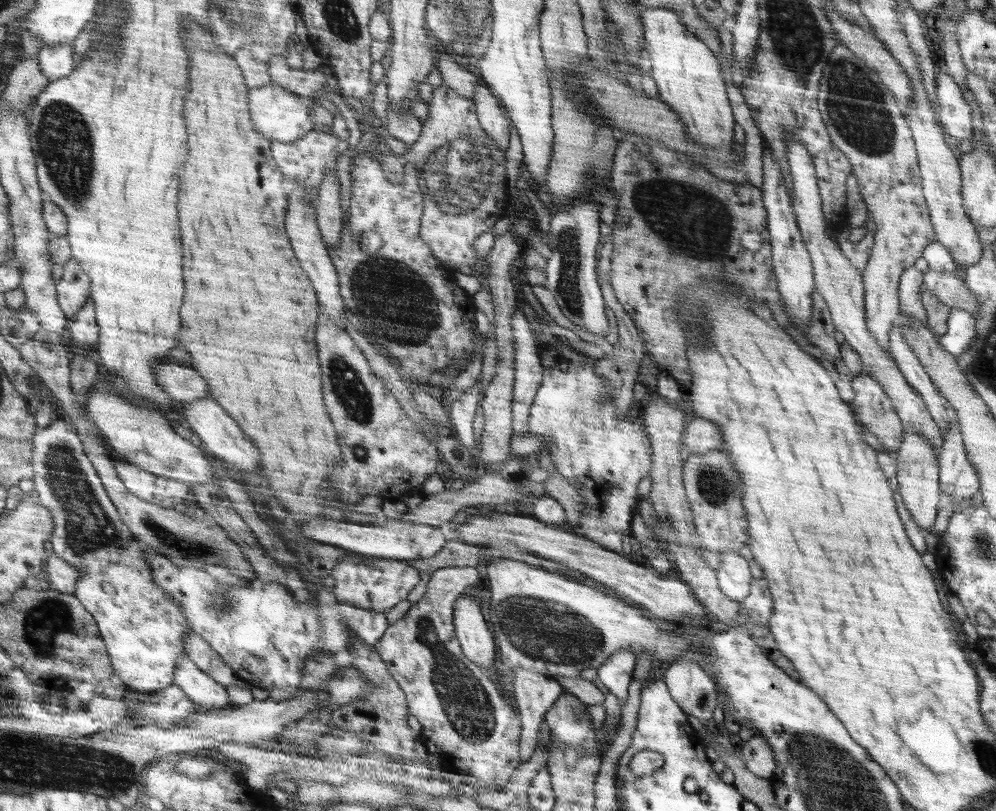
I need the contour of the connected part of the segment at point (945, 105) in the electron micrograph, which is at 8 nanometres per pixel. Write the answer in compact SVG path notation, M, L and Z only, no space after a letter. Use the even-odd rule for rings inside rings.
M948 73L936 74L936 99L940 105L942 125L956 141L972 139L974 117L963 90Z

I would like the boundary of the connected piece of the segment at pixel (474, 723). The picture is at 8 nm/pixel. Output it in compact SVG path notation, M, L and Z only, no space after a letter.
M448 567L429 574L426 593L406 615L392 624L386 634L374 645L388 672L404 691L408 713L422 725L422 740L428 754L438 756L444 770L466 772L478 780L506 784L514 768L520 763L520 720L514 710L502 700L488 672L473 664L463 653L454 628L455 602L464 590L481 580L481 567Z

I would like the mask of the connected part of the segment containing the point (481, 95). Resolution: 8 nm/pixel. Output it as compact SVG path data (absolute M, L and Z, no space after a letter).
M480 82L474 94L475 109L478 110L479 124L502 153L509 147L510 122L498 107L500 101L490 89Z

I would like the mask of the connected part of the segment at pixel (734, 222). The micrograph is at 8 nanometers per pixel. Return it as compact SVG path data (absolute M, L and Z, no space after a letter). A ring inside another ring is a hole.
M625 134L623 143L617 148L613 173L613 186L618 192L617 213L612 224L612 278L611 284L618 302L630 315L640 338L646 346L646 353L657 362L659 370L668 372L684 390L691 386L692 372L688 364L688 323L680 319L678 306L686 300L686 290L696 284L712 282L718 278L724 266L724 278L730 284L736 284L736 290L746 294L758 306L764 306L772 312L772 318L788 329L792 324L784 312L782 296L779 292L779 280L771 256L770 228L767 224L767 209L763 204L763 191L749 182L746 184L725 182L714 176L704 166L692 163L683 154L668 150L664 144L644 142L636 134ZM744 234L760 234L760 250L748 250L742 242Z

